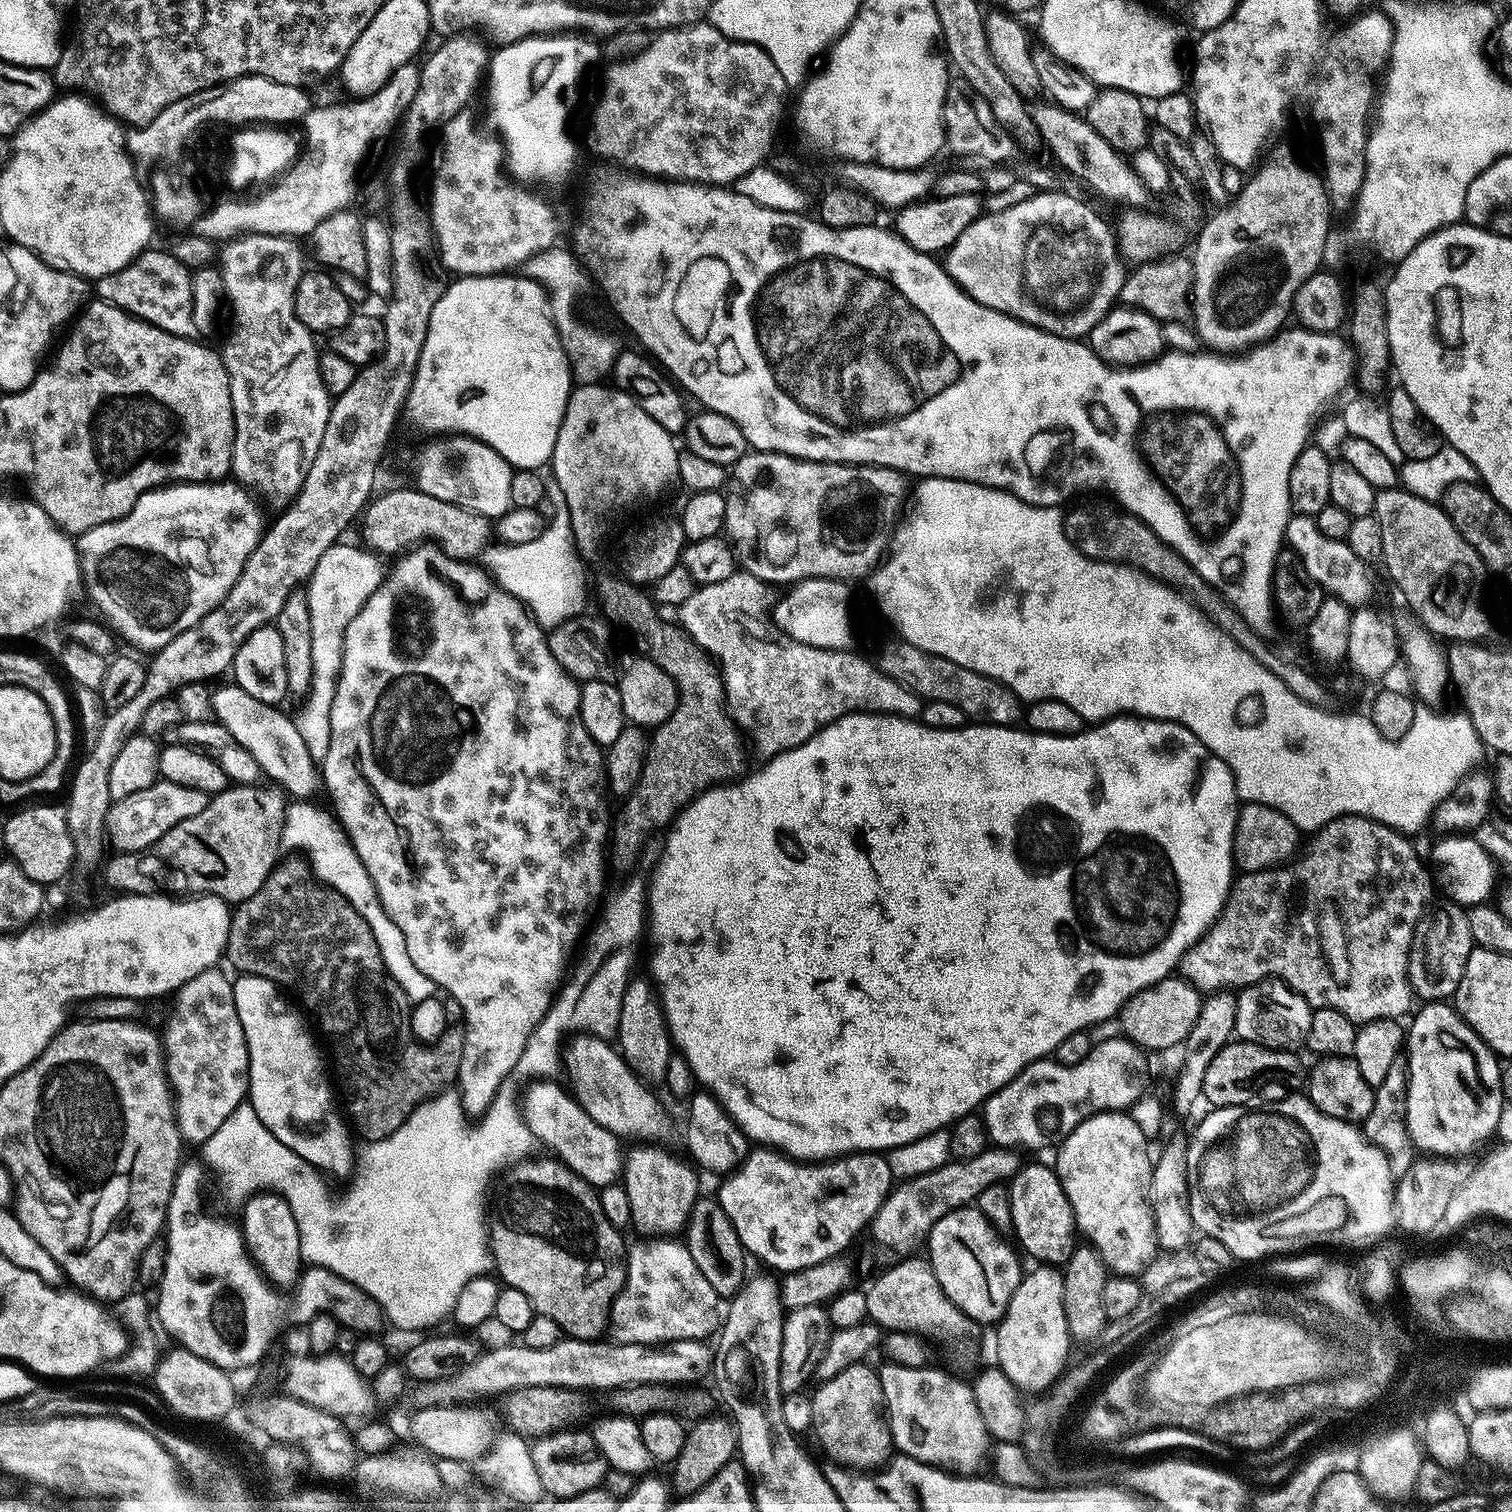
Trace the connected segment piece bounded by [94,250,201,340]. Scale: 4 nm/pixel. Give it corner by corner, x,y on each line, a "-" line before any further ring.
145,250
122,270
99,277
94,284
95,295
170,334
185,336
187,340
197,339
201,333
198,326
194,326
192,272
167,250
152,251

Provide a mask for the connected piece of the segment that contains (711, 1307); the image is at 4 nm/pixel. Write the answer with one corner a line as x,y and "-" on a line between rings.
640,1238
637,1244
629,1243
626,1248
628,1277
624,1280
622,1290
612,1304
608,1313
607,1331
617,1344
665,1344
675,1340
702,1340
708,1336
715,1337
722,1323
722,1297
706,1282
702,1270
694,1266
690,1258
687,1243
676,1241
676,1238

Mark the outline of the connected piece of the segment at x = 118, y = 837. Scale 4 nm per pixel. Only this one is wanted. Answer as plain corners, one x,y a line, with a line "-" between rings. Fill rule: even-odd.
157,780
147,787
146,790
140,790
135,794
130,794
127,798
115,800
108,807
107,822
105,824
105,835
107,841
112,844
115,851
121,852
143,852
145,849
156,844
158,838
164,836
166,831
173,829
178,822
185,821
186,818
200,814
206,808
209,802
209,795
202,791
192,790
189,787
178,786
169,780

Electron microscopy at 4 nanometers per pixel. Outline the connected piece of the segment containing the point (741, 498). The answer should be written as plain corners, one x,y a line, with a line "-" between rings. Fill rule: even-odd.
750,450
730,468
723,535
737,565
769,586
791,586
802,580
853,582
859,576
867,577
880,563
882,552
868,548
868,540
872,544
889,543
889,533
906,504
904,480
894,469
873,464
828,464
825,460
797,460
781,452

